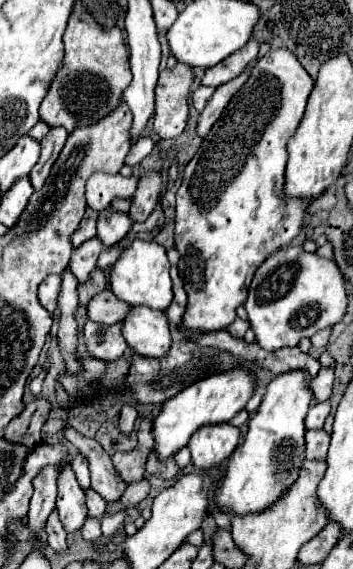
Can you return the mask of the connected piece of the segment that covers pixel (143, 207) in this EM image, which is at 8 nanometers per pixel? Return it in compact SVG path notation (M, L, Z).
M151 173L139 179L139 187L131 199L131 207L127 213L133 223L143 223L149 217L149 213L155 209L155 203L159 201L159 189L161 189L159 173Z

